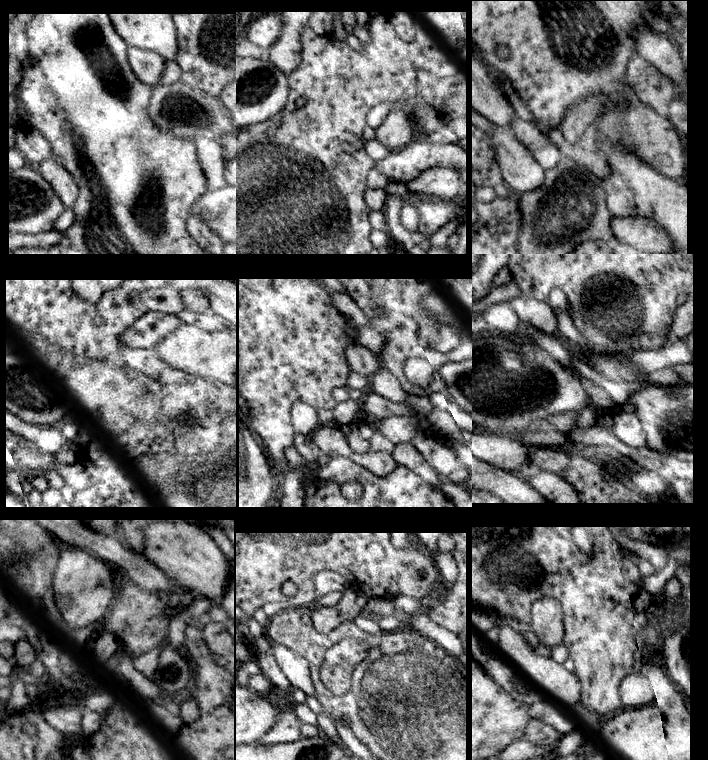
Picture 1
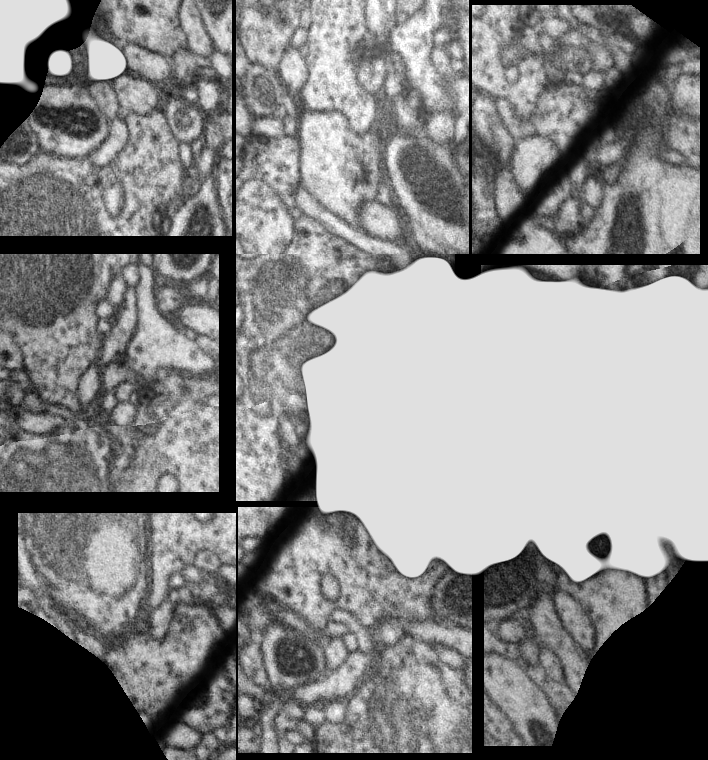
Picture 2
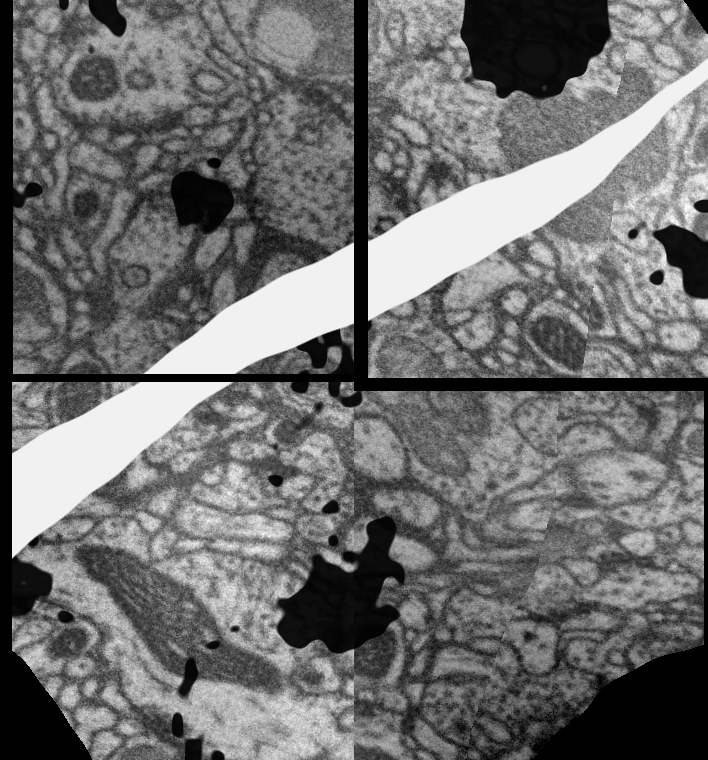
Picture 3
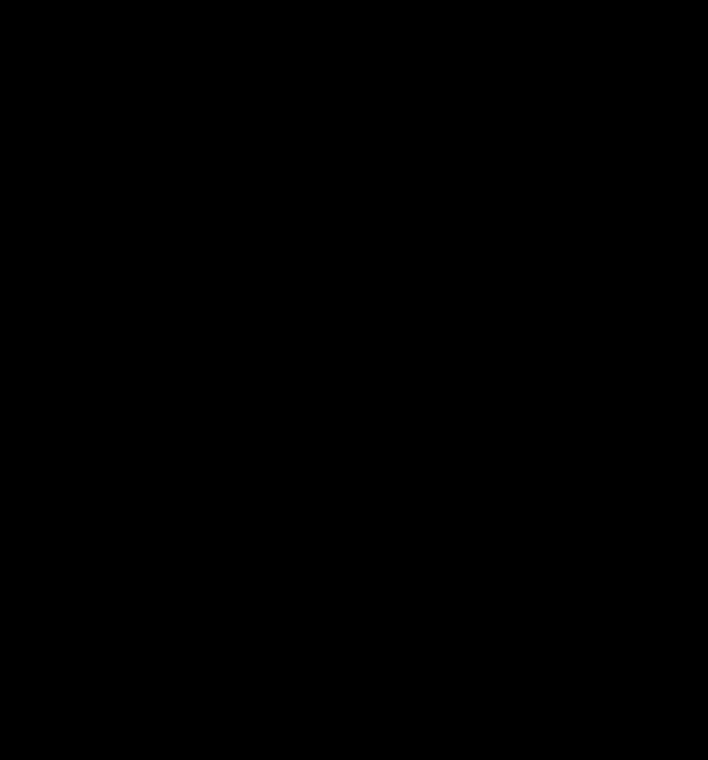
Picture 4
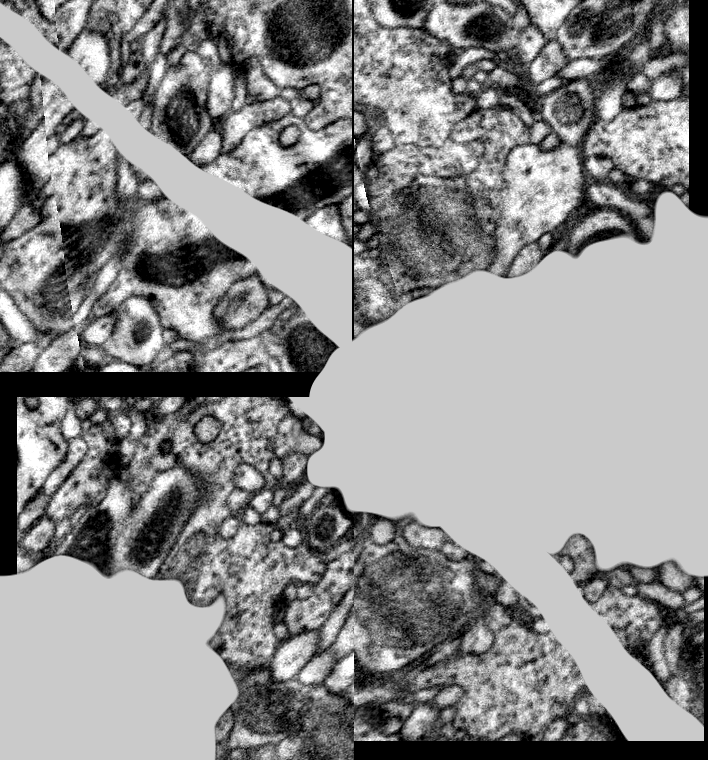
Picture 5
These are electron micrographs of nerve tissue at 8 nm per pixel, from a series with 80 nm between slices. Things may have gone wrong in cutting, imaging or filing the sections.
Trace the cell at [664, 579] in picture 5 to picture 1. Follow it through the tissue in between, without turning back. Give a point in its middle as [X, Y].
[444, 183]

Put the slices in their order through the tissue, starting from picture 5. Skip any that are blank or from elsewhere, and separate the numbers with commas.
5, 1, 2, 3

